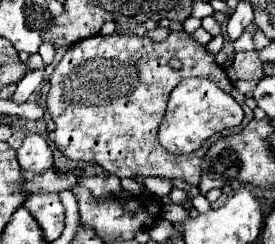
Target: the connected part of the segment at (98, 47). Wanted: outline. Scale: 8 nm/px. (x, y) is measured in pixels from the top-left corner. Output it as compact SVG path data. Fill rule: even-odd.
M171 31L165 41L153 43L147 37L139 35L93 35L89 39L83 39L67 49L61 63L51 73L51 89L47 95L47 109L51 113L51 119L55 121L55 147L69 159L81 159L81 161L93 161L105 167L109 173L117 177L179 177L185 183L197 187L201 181L201 159L207 149L201 147L201 151L195 151L193 155L185 155L181 159L173 159L157 141L157 127L165 115L167 99L173 87L185 79L185 77L207 77L213 83L217 83L223 91L227 91L245 111L245 119L239 127L229 129L225 135L241 131L251 119L253 111L245 105L245 95L241 95L235 85L227 79L225 71L219 63L215 63L215 55L205 49L205 45L197 43L189 33L185 31ZM171 59L181 61L181 69L171 67Z

